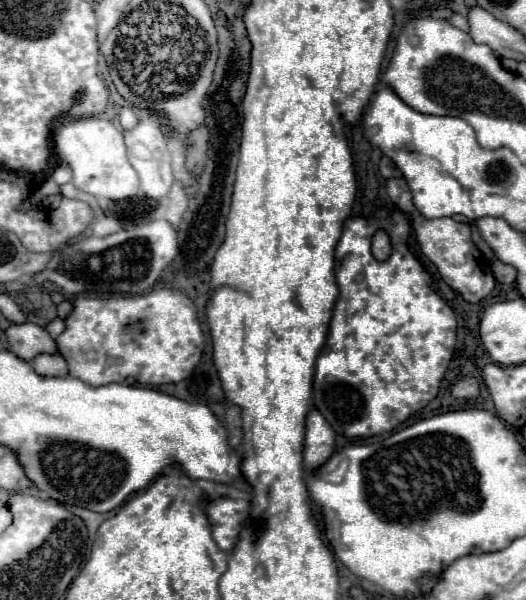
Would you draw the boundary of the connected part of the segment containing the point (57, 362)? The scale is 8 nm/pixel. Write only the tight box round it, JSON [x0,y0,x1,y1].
[30,354,68,376]

